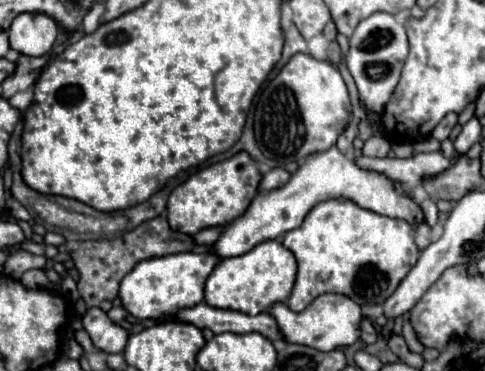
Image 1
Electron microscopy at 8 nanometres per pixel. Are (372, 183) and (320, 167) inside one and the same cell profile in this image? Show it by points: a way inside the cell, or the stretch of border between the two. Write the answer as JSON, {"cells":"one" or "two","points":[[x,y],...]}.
{"cells":"one","points":[[343,177]]}

